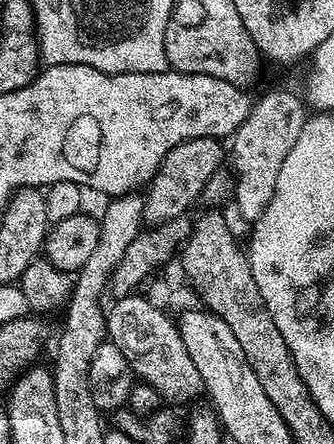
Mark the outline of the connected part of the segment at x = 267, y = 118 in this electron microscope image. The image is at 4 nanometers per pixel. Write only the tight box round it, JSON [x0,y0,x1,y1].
[231,91,307,225]

